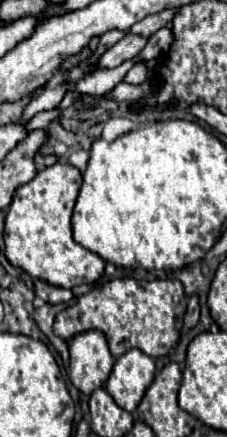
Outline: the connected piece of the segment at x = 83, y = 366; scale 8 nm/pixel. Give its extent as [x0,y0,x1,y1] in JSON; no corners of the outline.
[69,330,115,396]

